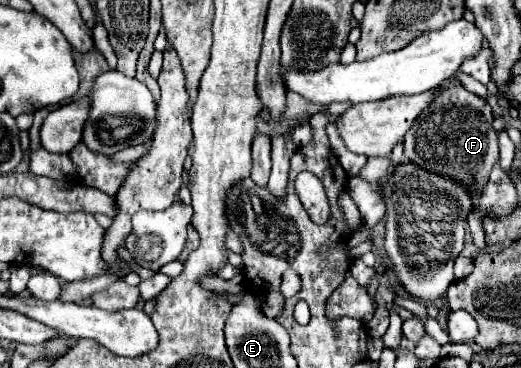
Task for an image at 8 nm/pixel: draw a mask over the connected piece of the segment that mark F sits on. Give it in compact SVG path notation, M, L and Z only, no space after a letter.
M451 78L439 86L435 100L409 128L405 136L405 158L437 174L461 180L469 188L475 188L479 196L489 180L491 168L499 162L497 132L491 128L491 120L493 110L487 100L465 90L457 78Z

